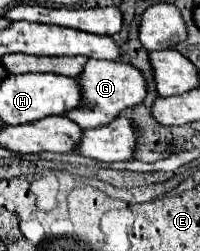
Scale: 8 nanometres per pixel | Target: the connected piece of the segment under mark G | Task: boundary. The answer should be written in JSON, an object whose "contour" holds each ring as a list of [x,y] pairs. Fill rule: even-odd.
{"contour":[[[89,59],[85,63],[83,73],[79,75],[79,83],[81,83],[81,91],[83,91],[83,103],[79,109],[69,111],[67,117],[73,119],[83,129],[103,127],[103,123],[111,123],[111,119],[117,119],[121,115],[121,111],[143,103],[143,99],[147,95],[145,75],[137,67],[131,67],[131,63]]]}

